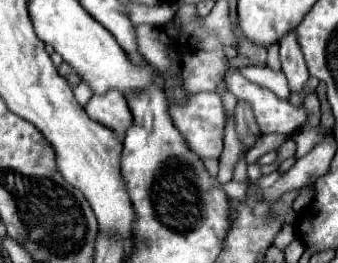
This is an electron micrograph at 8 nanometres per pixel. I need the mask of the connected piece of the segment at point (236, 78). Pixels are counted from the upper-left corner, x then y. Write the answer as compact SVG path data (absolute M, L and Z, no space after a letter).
M237 70L225 76L225 84L229 86L227 90L233 92L239 100L251 104L261 134L291 136L307 124L309 112L305 110L305 106L293 106L289 100L275 96L271 90L249 82Z

